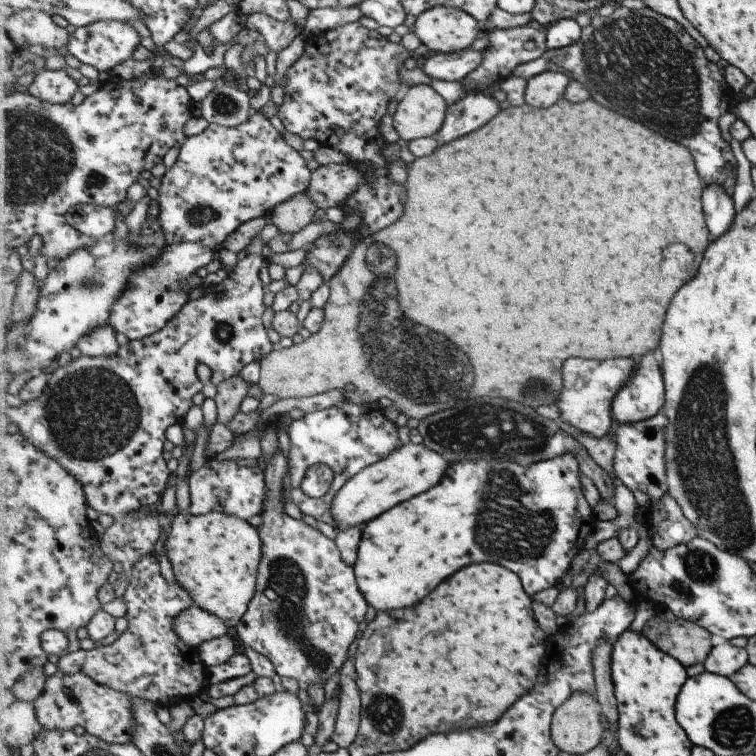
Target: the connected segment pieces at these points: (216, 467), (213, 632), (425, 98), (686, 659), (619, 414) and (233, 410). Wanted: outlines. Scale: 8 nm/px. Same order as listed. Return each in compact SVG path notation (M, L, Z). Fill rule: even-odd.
M209 459L188 480L190 492L189 512L194 515L219 511L242 519L251 520L255 514L261 515L268 502L266 473L259 470L257 459L231 459L219 462Z
M197 605L179 614L173 628L180 636L180 641L192 647L203 645L205 641L225 636L229 632L229 626L223 619Z
M431 86L406 89L393 112L394 125L405 142L425 136L436 137L445 124L449 104Z
M657 612L646 621L643 632L661 650L673 655L686 667L704 663L713 650L711 633L699 623Z
M646 354L644 357L637 358L637 370L632 374L629 382L621 389L621 392L615 397L612 416L621 425L638 423L656 417L663 412L666 403L666 386L664 385L664 376L662 368L653 358L653 354Z
M241 376L231 377L217 386L214 398L217 406L217 422L224 426L233 420L233 416L240 411L242 402L248 397L249 384Z

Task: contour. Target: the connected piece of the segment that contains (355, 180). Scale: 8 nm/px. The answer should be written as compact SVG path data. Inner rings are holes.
M349 163L320 165L312 171L307 192L318 208L339 207L362 185L363 176Z

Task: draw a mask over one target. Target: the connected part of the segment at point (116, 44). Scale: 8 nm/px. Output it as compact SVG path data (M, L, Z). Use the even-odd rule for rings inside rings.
M112 20L91 23L86 27L76 27L73 34L70 34L67 49L81 63L89 64L97 71L110 73L113 66L133 58L139 44L141 44L141 37L131 24L127 21Z

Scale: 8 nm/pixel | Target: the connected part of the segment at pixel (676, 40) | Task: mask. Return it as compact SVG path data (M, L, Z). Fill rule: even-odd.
M617 3L615 11L606 17L592 14L591 22L583 28L581 40L568 47L549 49L543 56L519 65L514 75L528 81L547 71L567 74L571 80L585 84L591 90L591 96L597 102L601 102L605 108L617 110L637 122L643 122L651 130L657 130L659 134L665 134L667 138L673 138L675 142L681 142L692 151L705 183L723 185L725 190L733 196L738 177L738 160L732 146L723 140L719 118L726 112L730 112L736 94L724 73L717 68L717 64L707 60L704 48L695 41L684 26L681 26L680 22L657 11L653 12L651 8L631 12L629 8ZM651 84L659 84L659 88L663 88L665 92L671 92L673 96L661 94Z

